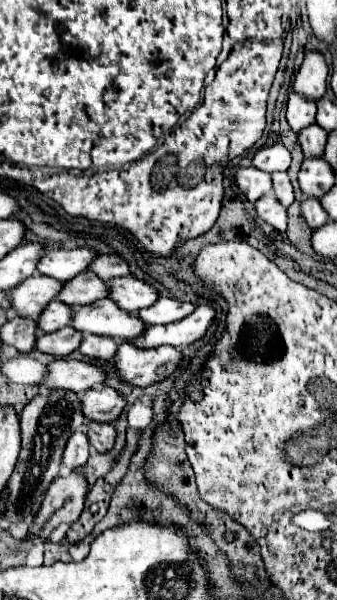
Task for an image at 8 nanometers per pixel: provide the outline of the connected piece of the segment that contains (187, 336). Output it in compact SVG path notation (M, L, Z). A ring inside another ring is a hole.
M202 304L180 322L164 324L164 326L150 326L146 336L132 340L132 344L138 344L142 348L154 348L154 346L162 346L162 344L176 346L176 348L190 346L196 340L204 338L214 316L216 316L216 308L212 304Z

